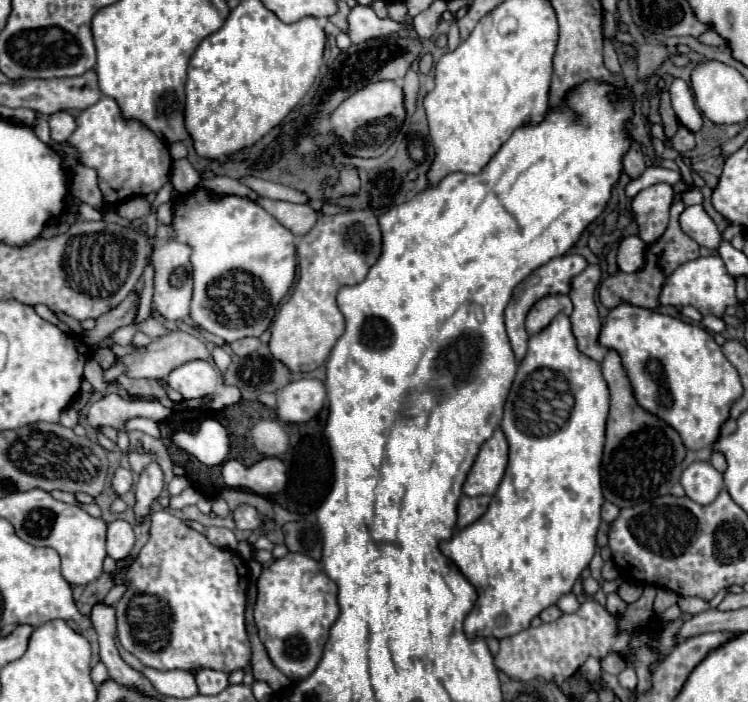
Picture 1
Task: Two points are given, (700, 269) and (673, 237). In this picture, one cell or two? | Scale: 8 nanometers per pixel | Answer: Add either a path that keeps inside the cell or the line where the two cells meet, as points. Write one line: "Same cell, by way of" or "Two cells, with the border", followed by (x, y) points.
Two cells, with the border (661, 305), (659, 296), (665, 282), (668, 282), (668, 277), (680, 265), (696, 260), (703, 254)

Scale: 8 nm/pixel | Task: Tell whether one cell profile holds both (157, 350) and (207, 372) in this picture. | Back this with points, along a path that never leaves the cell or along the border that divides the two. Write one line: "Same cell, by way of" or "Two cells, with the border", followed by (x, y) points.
Two cells, with the border (167, 378), (174, 369), (184, 365), (184, 363), (188, 363), (188, 361), (212, 361)

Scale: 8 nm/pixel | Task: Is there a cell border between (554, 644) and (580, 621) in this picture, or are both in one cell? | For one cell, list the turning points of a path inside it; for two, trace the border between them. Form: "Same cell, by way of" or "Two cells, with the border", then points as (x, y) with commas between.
Same cell, by way of (568, 624)

